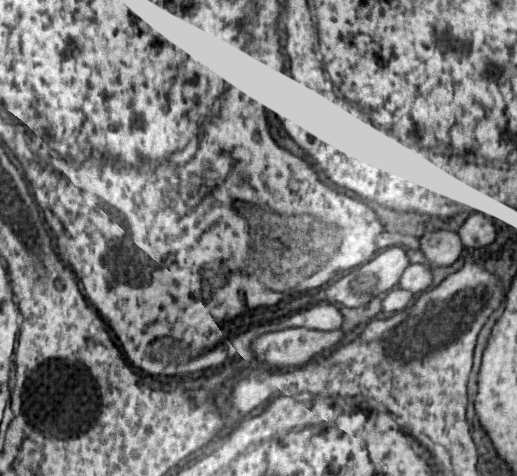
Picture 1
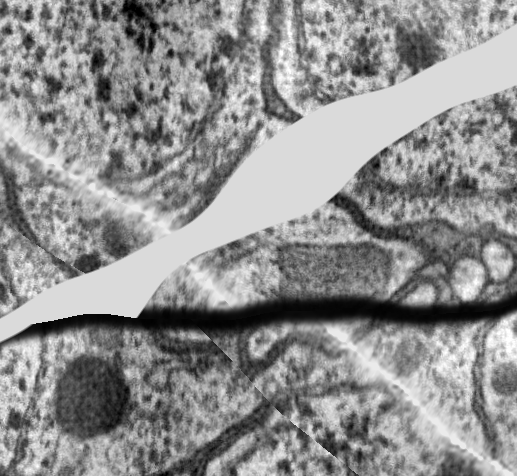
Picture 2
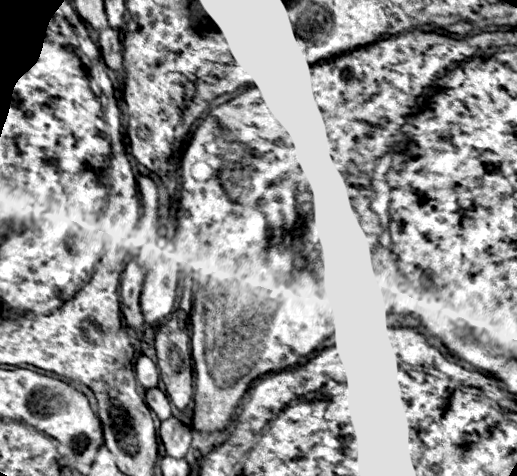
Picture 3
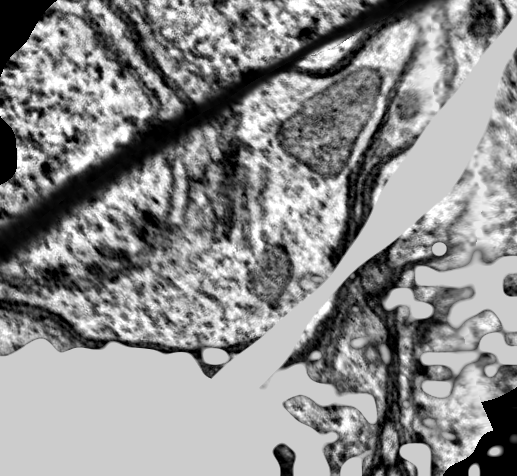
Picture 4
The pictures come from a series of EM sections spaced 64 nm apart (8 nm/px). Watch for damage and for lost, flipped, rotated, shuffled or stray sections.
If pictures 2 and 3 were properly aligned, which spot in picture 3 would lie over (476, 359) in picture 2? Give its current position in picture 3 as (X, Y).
(71, 386)

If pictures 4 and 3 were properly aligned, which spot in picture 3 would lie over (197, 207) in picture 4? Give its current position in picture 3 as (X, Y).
(355, 185)

